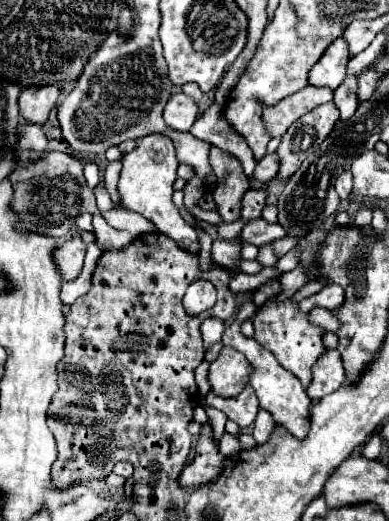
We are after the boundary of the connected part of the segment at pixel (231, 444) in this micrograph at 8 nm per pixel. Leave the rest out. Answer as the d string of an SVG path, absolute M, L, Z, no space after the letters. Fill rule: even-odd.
M225 432L219 440L219 449L225 457L229 457L240 452L239 450L241 447L239 438Z

